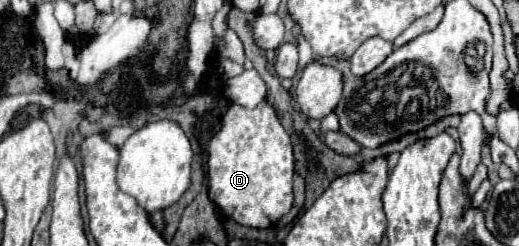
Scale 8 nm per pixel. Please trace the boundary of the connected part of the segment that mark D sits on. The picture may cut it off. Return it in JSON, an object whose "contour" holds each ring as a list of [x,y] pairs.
{"contour":[[[267,101],[253,109],[233,103],[223,115],[221,129],[209,141],[209,199],[239,225],[269,229],[293,205],[293,173],[293,143],[275,107]]]}

